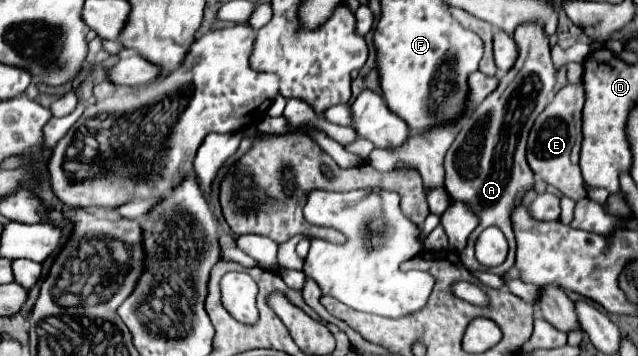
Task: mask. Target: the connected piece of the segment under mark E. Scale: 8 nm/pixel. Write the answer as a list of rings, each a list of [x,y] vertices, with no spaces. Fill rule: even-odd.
[[[571,62],[567,65],[567,86],[561,88],[555,94],[553,102],[539,114],[529,132],[529,144],[527,144],[527,162],[533,174],[539,176],[549,186],[555,186],[563,196],[569,196],[575,202],[587,196],[583,180],[579,182],[579,150],[583,134],[577,126],[577,120],[583,118],[583,106],[585,106],[582,73],[581,64]]]

